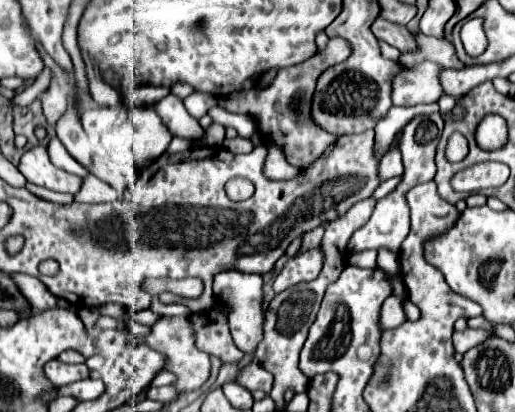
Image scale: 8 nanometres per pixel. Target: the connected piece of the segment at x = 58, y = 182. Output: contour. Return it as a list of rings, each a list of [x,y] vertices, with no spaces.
[[[39,144],[31,150],[27,150],[21,156],[19,170],[27,178],[27,182],[55,190],[55,192],[67,192],[67,194],[77,194],[81,188],[81,178],[73,176],[65,170],[59,170],[47,152],[47,146]]]

